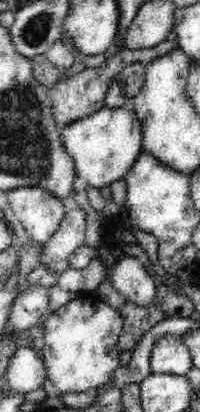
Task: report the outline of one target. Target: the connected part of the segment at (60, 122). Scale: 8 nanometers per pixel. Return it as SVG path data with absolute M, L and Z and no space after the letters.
M166 40L154 47L148 47L148 49L130 50L124 48L105 60L100 67L85 68L72 76L62 74L61 78L49 90L53 118L55 119L57 127L60 130L64 129L66 125L70 125L70 123L74 123L74 121L83 119L87 117L87 115L104 108L106 93L108 87L110 87L110 83L112 83L112 79L117 77L118 73L127 65L134 62L147 64L154 58L171 52L174 48L177 48L177 45L177 40Z

